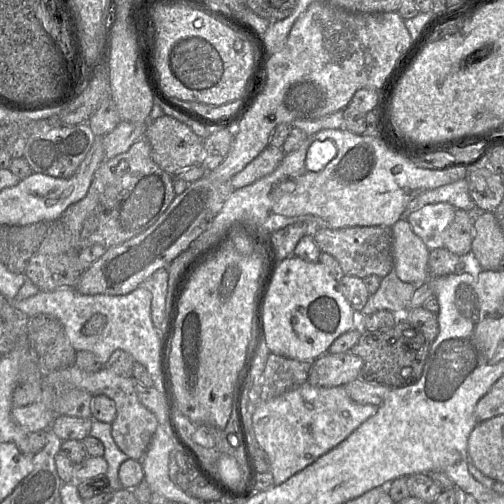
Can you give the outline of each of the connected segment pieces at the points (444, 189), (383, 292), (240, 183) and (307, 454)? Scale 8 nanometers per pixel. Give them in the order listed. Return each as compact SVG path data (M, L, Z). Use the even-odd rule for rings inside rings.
M461 179L454 183L430 189L419 194L408 203L401 219L407 219L407 217L412 212L427 204L434 204L439 202L447 202L453 205L456 209L464 210L467 212L478 212L476 210L475 203L469 195L467 180Z
M393 269L381 279L378 290L369 295L367 303L359 312L359 318L379 310L401 315L408 309L408 303L415 290L413 284L401 281Z
M267 146L231 179L233 189L239 189L271 174L285 156L281 147Z
M308 382L277 397L260 402L253 413L253 431L258 444L269 457L269 471L273 475L274 485L282 484L345 440L363 422L376 414L378 407L354 402L344 386L318 387Z

